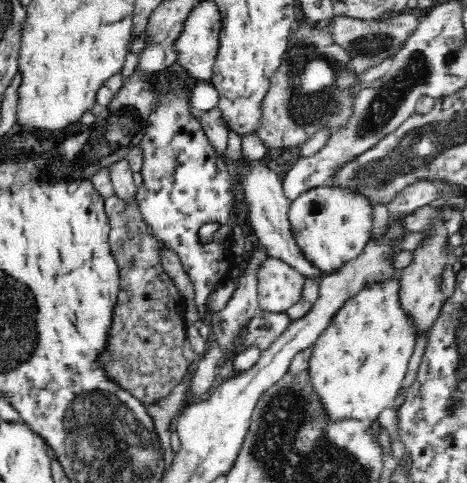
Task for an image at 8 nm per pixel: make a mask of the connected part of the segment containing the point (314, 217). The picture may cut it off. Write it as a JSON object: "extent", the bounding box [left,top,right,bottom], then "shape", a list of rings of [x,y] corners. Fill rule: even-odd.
{"extent":[289,183,373,274],"shape":[[[340,183],[310,187],[289,201],[290,232],[303,257],[320,273],[334,274],[356,258],[373,237],[373,203],[358,189]]]}

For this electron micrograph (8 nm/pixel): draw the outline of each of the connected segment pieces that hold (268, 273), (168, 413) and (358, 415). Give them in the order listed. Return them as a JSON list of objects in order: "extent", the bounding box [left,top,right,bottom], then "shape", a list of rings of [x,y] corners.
[{"extent":[258,257,305,313],"shape":[[[268,257],[258,270],[259,309],[284,313],[301,299],[305,276],[281,258]]]},{"extent":[144,381,189,462],"shape":[[[180,381],[172,392],[166,398],[160,398],[154,404],[144,402],[144,409],[154,423],[157,435],[159,436],[161,447],[163,448],[165,462],[171,462],[173,449],[170,445],[170,432],[172,432],[173,419],[180,414],[184,404],[188,401],[186,394],[189,384],[186,381]]]},{"extent":[309,272,417,422],"shape":[[[394,272],[387,279],[380,279],[364,285],[354,296],[334,313],[330,325],[315,343],[309,363],[312,386],[324,402],[331,419],[342,417],[354,418],[363,422],[377,419],[382,410],[394,407],[394,400],[399,396],[402,380],[408,370],[408,362],[417,342],[417,322],[413,315],[402,306],[401,278]]]}]

